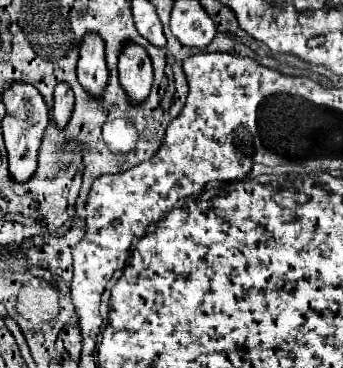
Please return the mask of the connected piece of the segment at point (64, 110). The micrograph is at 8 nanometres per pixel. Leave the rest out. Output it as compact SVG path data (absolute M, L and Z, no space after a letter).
M58 84L54 90L54 106L52 106L52 118L56 120L56 124L62 128L66 126L70 114L72 114L72 106L74 106L74 94L70 90L68 84Z

